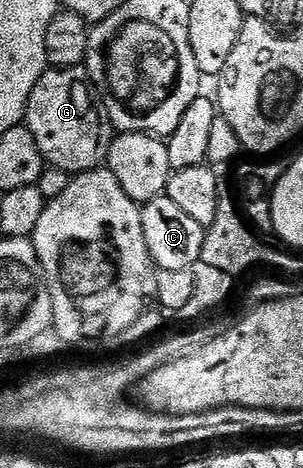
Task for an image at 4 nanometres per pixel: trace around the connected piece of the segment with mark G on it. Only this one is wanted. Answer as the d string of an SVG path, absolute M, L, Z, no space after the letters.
M71 66L65 70L45 70L38 84L34 84L34 92L30 92L26 125L48 166L62 168L75 176L105 165L110 138L104 135L106 122L94 97L87 69Z

